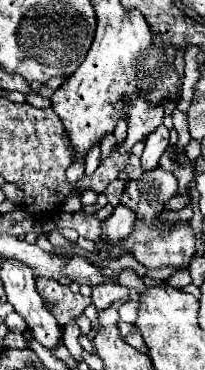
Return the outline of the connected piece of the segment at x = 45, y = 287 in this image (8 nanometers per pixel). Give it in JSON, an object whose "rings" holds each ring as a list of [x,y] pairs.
{"rings":[[[37,276],[37,292],[41,294],[45,306],[49,306],[49,312],[53,312],[61,332],[69,322],[73,322],[73,318],[81,316],[83,310],[91,304],[89,296],[73,294],[69,286],[63,286],[51,278]]]}

